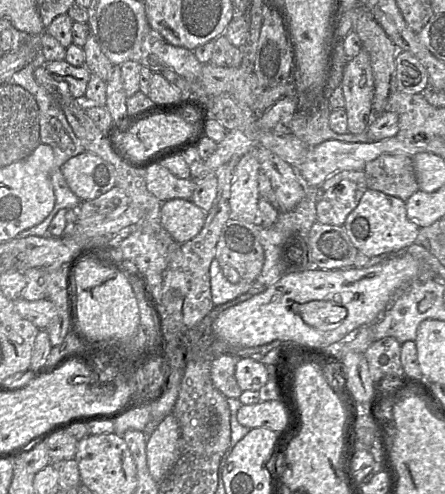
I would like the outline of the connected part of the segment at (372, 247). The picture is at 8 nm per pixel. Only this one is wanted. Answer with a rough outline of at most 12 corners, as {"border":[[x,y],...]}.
{"border":[[371,189],[342,226],[367,257],[409,247],[404,200]]}

